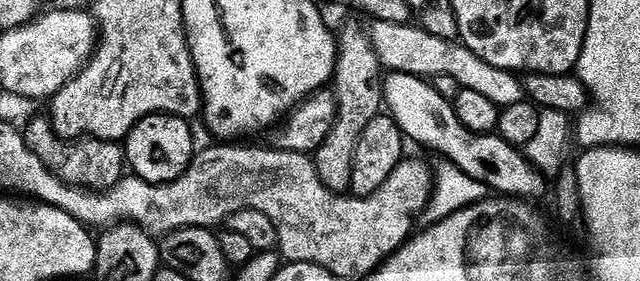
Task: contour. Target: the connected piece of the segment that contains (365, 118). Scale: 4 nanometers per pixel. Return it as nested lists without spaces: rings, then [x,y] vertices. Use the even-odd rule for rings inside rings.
[[[347,32],[337,40],[337,55],[335,58],[335,75],[333,77],[333,91],[337,111],[335,123],[331,131],[323,137],[323,145],[313,154],[315,161],[315,175],[331,190],[347,190],[351,187],[352,157],[355,147],[365,126],[380,115],[385,104],[385,92],[379,89],[379,72],[381,65],[377,54],[371,46],[368,33]]]

